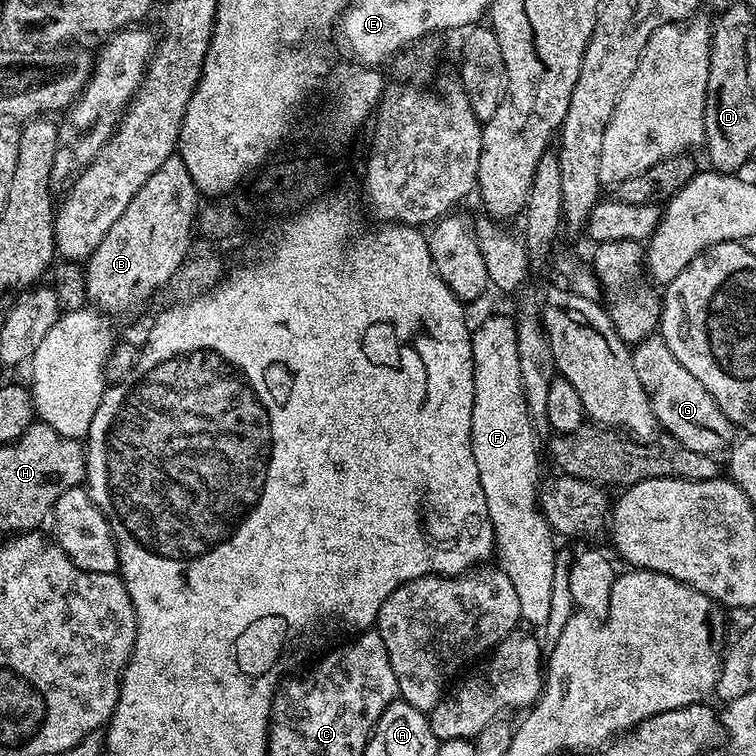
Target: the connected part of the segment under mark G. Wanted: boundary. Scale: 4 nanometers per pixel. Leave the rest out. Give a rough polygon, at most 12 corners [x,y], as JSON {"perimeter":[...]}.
{"perimeter":[[659,334],[632,361],[657,425],[709,454],[732,447],[736,425]]}

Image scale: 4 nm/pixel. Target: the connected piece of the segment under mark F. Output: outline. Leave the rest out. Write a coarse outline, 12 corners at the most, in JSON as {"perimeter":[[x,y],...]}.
{"perimeter":[[516,322],[471,329],[472,453],[520,618],[558,563]]}

